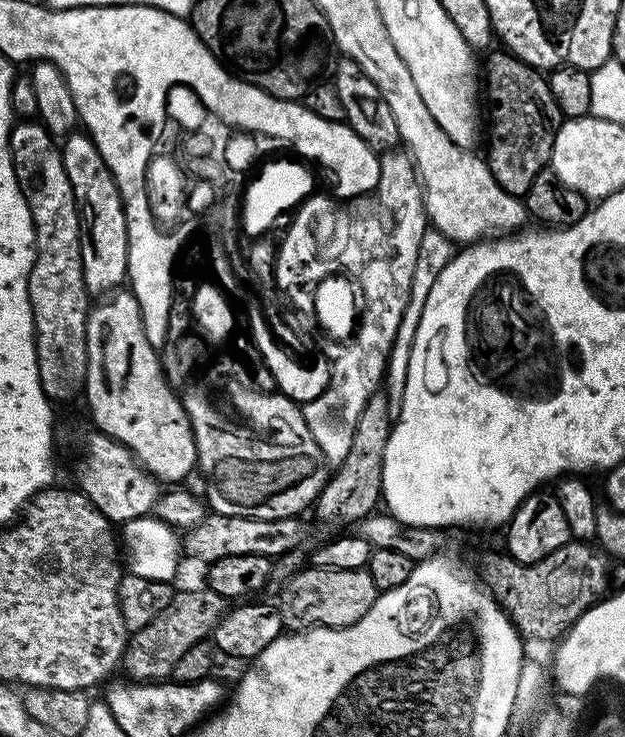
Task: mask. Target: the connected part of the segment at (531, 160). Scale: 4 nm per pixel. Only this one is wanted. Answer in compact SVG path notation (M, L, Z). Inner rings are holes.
M499 50L488 60L488 69L483 69L482 80L486 85L486 96L488 92L488 108L486 104L486 120L489 120L489 124L486 124L486 132L488 128L488 152L486 151L486 159L488 162L488 171L490 173L491 179L498 182L498 186L502 186L502 190L509 197L512 198L523 198L527 196L530 190L530 182L534 182L534 178L538 178L538 174L545 171L552 163L552 151L554 150L554 138L556 137L556 132L559 130L562 117L560 114L560 107L554 102L554 94L550 94L550 86L546 79L545 73L543 71L531 68L525 60L519 60L517 56L513 56L511 52L507 50Z

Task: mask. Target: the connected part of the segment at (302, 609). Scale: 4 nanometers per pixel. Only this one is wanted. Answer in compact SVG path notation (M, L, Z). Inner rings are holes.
M315 566L301 567L295 575L283 585L284 593L280 596L280 623L285 629L300 630L305 626L317 628L345 628L358 622L374 606L378 591L367 567L358 569L334 569Z

